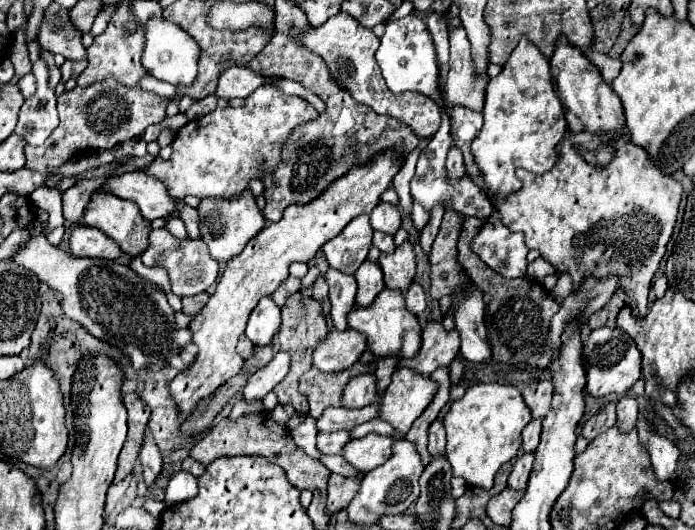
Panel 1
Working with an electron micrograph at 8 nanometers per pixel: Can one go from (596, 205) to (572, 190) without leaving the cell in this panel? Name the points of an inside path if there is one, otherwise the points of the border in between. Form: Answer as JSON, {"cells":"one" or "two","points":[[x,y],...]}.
{"cells":"one","points":[[589,197],[579,187]]}

